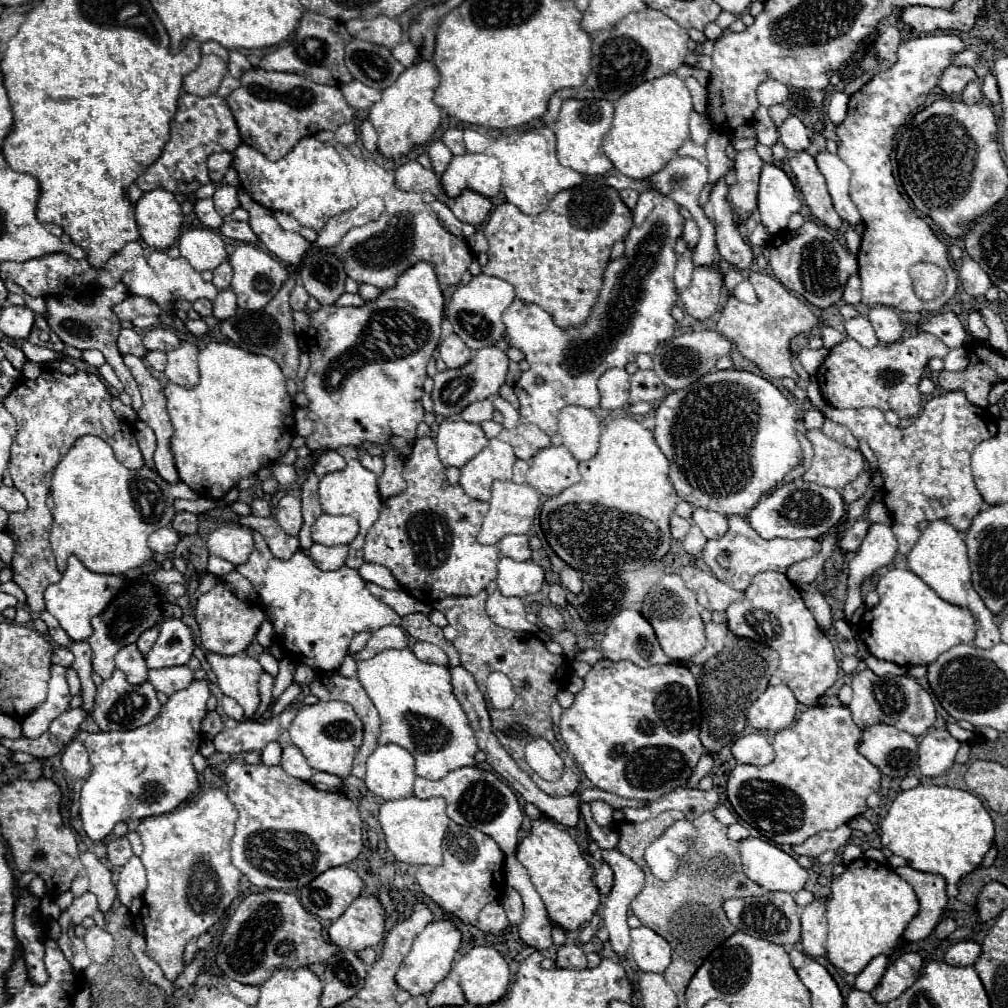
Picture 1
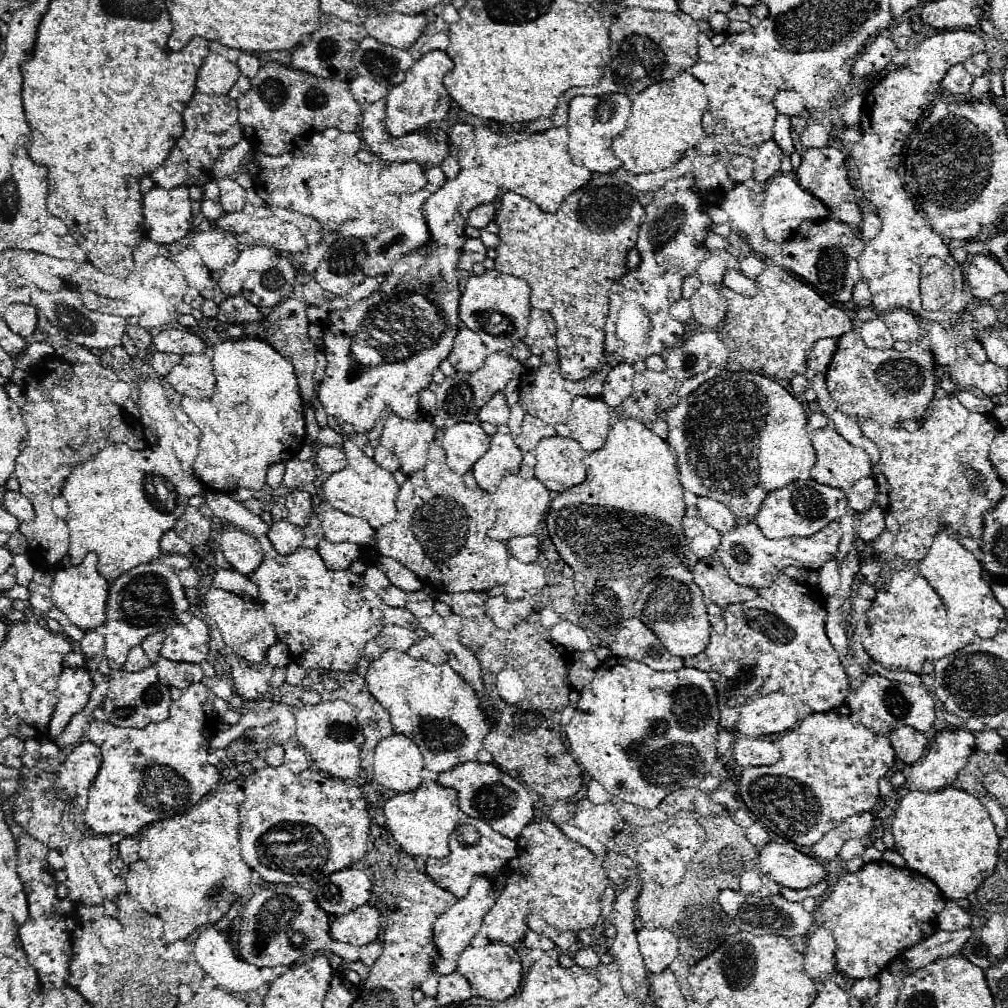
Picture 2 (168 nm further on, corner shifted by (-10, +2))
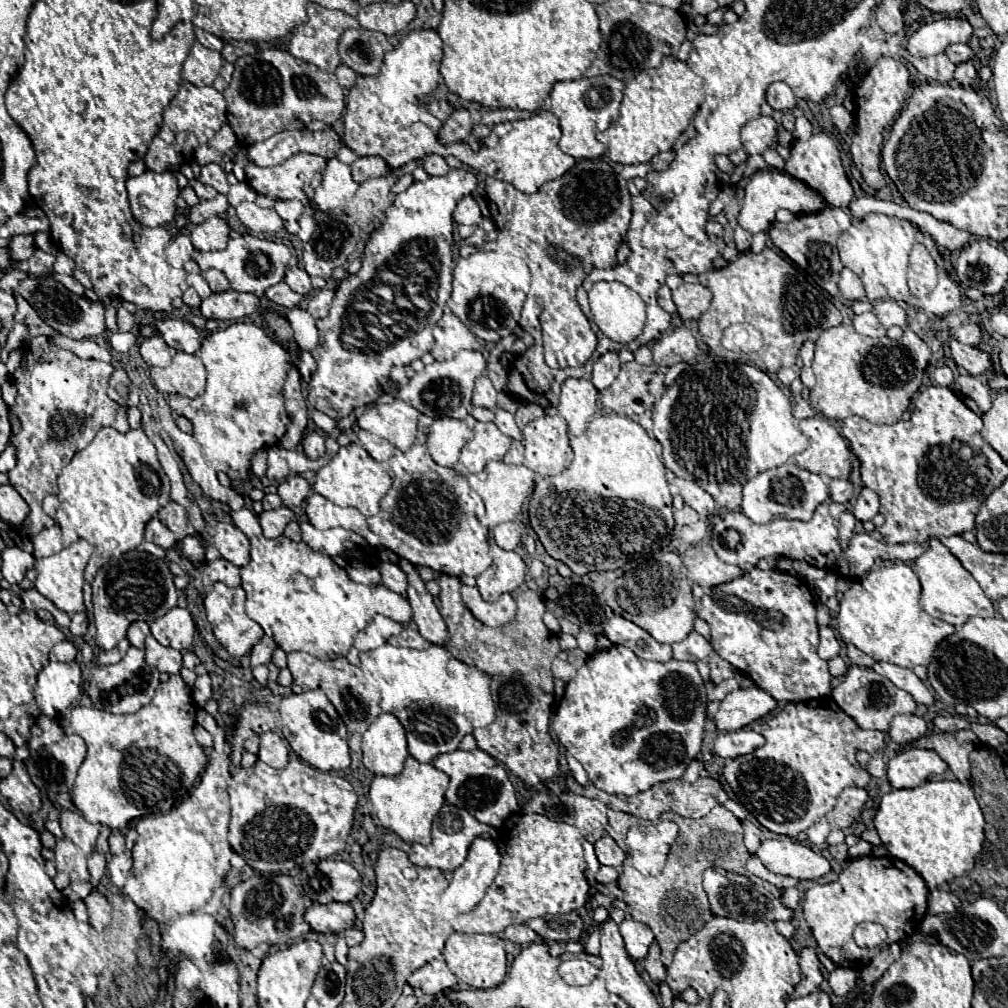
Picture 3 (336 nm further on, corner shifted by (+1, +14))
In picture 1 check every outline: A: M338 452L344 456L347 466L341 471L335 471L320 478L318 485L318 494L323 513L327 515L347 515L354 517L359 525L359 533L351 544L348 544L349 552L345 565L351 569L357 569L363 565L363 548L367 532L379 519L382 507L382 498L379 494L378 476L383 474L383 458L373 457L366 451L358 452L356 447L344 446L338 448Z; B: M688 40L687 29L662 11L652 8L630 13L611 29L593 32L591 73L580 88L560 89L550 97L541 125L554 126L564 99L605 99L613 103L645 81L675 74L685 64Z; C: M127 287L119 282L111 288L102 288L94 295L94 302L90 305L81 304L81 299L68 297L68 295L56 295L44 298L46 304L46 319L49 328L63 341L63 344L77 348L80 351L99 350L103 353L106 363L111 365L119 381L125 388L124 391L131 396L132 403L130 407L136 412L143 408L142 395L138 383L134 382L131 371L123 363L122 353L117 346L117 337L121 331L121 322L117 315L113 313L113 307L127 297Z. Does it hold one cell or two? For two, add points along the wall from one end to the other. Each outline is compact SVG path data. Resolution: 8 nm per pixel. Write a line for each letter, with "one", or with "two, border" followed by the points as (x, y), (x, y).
A: two, border (361, 453), (359, 461), (377, 476)
B: one
C: one

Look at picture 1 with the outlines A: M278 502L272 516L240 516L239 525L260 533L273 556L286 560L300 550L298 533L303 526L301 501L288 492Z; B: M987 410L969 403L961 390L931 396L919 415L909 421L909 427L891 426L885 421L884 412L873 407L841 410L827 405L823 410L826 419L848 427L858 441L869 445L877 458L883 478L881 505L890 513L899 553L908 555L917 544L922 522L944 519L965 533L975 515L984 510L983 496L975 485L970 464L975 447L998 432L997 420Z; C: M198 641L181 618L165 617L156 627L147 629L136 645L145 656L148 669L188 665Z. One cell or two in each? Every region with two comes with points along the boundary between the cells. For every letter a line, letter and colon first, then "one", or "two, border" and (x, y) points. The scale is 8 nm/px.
A: two, border (273, 515), (276, 522), (287, 533), (297, 536)
B: one
C: two, border (158, 626), (156, 639), (145, 656)

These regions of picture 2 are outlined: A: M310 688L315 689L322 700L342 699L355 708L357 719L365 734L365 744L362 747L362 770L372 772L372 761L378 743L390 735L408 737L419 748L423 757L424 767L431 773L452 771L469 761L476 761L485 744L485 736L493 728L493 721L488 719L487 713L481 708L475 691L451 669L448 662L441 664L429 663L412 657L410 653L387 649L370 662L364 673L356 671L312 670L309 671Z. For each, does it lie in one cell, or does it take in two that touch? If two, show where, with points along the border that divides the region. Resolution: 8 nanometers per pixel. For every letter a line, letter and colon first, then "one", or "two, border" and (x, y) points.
A: two, border (363, 673), (362, 678), (366, 683), (368, 691), (386, 710), (394, 733)

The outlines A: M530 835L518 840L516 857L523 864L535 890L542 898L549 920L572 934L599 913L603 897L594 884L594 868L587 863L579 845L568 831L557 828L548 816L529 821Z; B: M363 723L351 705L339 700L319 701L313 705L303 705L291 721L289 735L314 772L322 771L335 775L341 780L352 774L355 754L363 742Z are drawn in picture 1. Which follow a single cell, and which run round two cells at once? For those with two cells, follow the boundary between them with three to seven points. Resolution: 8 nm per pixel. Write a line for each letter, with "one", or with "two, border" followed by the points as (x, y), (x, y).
A: one
B: one

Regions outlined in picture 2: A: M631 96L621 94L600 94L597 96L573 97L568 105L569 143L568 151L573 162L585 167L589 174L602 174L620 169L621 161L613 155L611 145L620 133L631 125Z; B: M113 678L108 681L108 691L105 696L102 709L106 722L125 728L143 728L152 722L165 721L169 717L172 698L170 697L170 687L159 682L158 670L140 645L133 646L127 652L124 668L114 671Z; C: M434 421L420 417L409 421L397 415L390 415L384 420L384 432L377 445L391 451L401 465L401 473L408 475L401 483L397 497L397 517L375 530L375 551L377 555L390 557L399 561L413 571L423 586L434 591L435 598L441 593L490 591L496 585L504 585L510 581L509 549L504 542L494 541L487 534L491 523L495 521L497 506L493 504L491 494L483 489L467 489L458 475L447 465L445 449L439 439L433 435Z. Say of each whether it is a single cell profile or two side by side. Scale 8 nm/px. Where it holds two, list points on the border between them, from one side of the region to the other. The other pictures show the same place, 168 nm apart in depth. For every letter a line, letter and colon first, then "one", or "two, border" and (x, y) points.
A: one
B: two, border (153, 666), (147, 666), (135, 671), (123, 668)
C: two, border (435, 437), (429, 444), (427, 459), (424, 465), (408, 475)

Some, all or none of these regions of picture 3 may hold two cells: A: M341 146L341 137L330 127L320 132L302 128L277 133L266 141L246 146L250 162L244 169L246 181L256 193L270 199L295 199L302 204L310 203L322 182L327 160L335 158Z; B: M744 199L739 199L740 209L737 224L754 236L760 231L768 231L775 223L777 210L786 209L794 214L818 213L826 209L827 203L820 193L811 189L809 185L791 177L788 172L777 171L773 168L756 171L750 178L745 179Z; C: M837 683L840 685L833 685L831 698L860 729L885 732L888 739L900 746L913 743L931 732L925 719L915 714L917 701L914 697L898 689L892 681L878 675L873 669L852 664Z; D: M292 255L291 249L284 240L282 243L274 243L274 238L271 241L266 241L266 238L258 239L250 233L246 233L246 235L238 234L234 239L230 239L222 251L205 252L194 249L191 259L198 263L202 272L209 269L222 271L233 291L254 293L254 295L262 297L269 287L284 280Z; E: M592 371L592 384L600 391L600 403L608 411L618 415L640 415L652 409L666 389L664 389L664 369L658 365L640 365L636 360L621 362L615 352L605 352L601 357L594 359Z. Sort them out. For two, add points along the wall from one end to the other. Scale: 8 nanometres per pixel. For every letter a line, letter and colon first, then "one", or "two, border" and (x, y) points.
A: two, border (326, 160), (318, 154), (298, 151), (277, 165), (262, 167), (253, 163), (249, 164)
B: one
C: two, border (914, 714), (897, 714), (890, 721), (886, 733)
D: one
E: two, border (621, 362), (618, 373), (612, 382), (600, 391)

